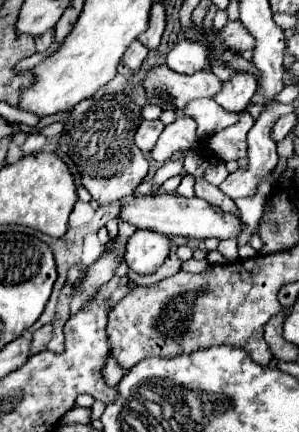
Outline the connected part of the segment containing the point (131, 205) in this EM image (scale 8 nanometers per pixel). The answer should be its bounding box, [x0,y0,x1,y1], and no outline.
[119,193,245,241]

